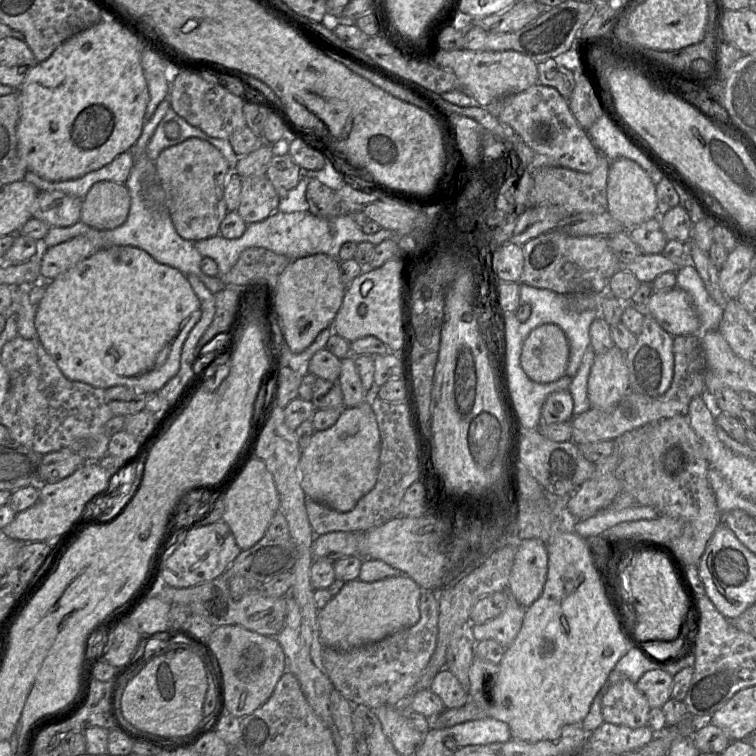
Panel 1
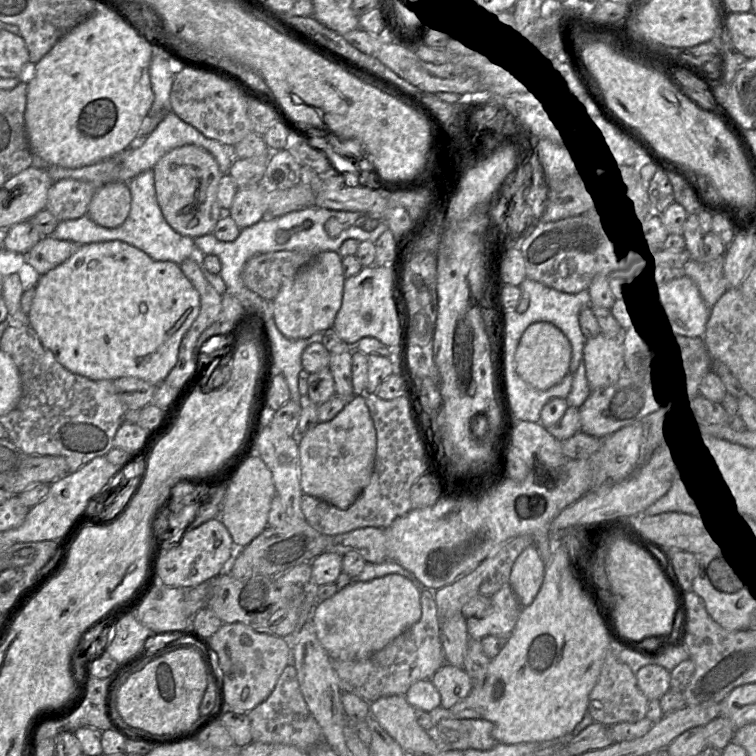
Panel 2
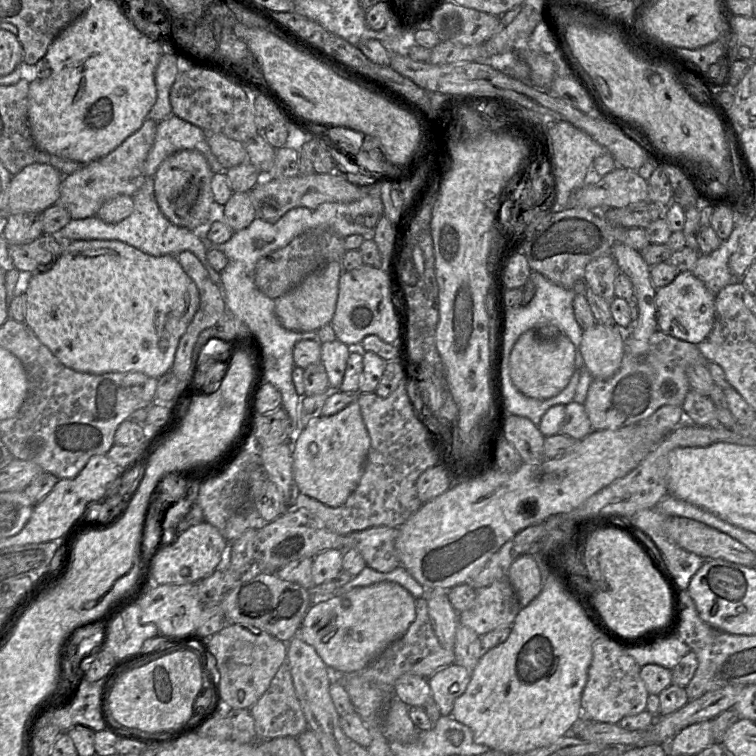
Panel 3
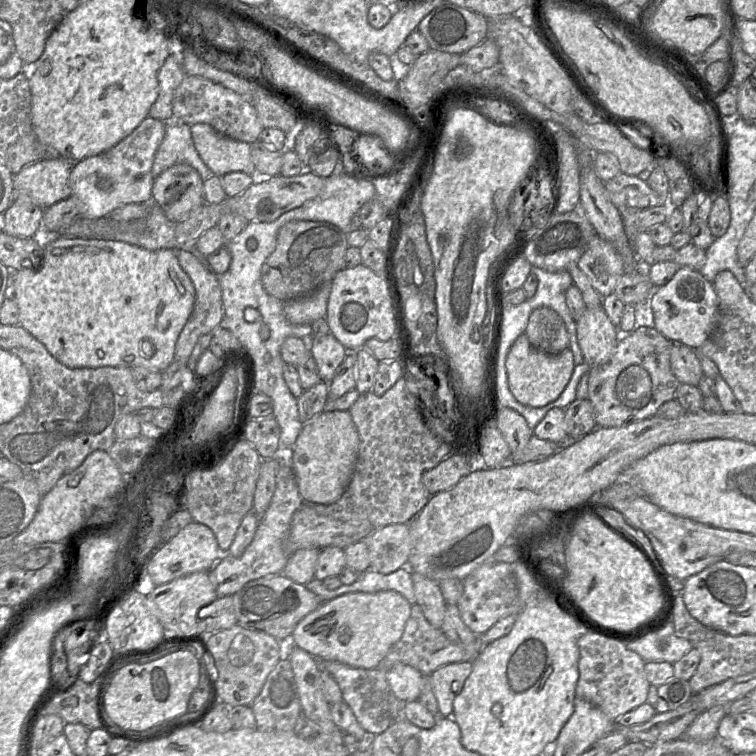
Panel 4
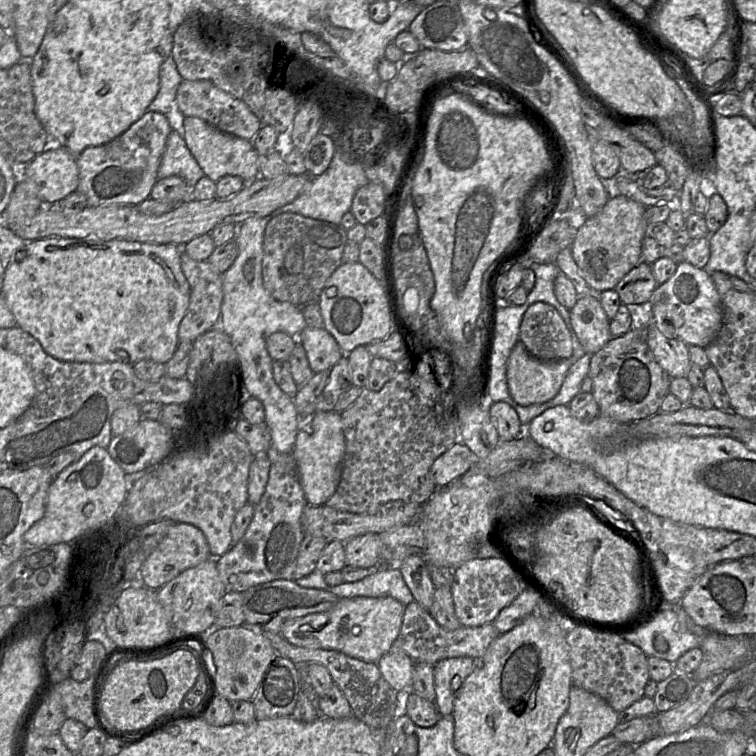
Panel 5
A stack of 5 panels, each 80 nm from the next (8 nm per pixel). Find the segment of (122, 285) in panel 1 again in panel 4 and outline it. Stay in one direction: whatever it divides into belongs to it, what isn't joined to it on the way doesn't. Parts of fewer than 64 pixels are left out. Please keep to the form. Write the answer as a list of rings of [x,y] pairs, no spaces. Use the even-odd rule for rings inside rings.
[[[50,236],[43,244],[42,264],[39,270],[22,268],[10,271],[10,288],[7,286],[7,297],[12,295],[19,310],[19,325],[40,341],[48,352],[61,364],[69,368],[98,367],[145,367],[156,372],[163,372],[174,360],[175,345],[181,330],[187,322],[194,307],[195,288],[190,277],[184,272],[173,249],[147,250],[126,242],[106,239],[90,239]]]

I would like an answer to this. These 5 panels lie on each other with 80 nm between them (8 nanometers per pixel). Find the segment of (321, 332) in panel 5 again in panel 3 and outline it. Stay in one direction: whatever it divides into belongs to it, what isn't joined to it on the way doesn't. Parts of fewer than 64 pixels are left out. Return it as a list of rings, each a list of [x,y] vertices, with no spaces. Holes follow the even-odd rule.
[[[338,339],[321,344],[321,363],[325,367],[331,390],[340,389],[350,354],[350,347]]]

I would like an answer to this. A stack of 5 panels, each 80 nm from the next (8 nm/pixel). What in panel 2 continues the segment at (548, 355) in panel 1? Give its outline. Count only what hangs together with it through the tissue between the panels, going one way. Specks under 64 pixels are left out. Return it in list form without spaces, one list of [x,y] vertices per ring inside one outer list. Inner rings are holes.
[[[550,322],[529,325],[517,346],[514,361],[517,374],[531,387],[545,391],[557,385],[569,373],[572,347],[564,333]]]

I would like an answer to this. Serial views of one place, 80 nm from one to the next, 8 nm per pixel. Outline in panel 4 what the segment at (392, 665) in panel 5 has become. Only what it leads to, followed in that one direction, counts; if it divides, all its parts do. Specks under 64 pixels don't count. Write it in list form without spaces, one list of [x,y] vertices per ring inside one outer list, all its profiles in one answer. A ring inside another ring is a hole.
[[[397,663],[385,672],[385,676],[393,694],[402,704],[418,700],[423,687],[423,675],[420,671]]]

